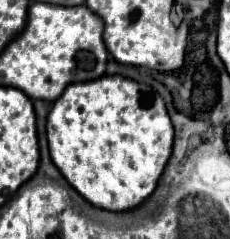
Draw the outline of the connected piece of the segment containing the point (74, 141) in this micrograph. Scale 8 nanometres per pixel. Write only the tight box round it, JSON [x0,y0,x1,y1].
[46,75,174,211]

